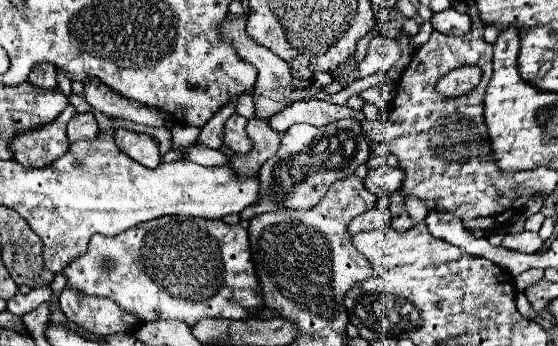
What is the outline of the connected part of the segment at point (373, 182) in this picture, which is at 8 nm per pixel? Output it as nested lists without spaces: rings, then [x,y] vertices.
[[[390,165],[370,169],[366,179],[364,179],[366,189],[370,189],[376,197],[390,195],[392,191],[400,189],[402,183],[404,183],[404,169],[402,167],[390,167]]]

